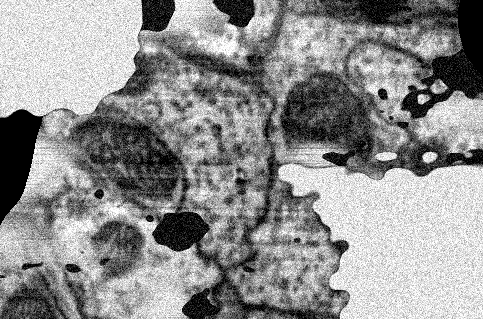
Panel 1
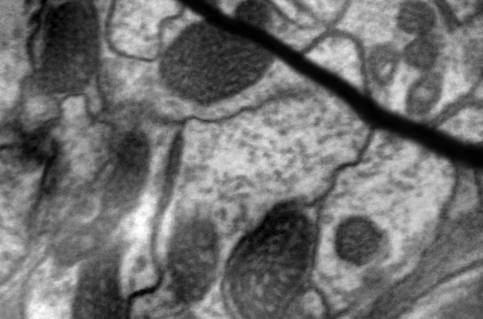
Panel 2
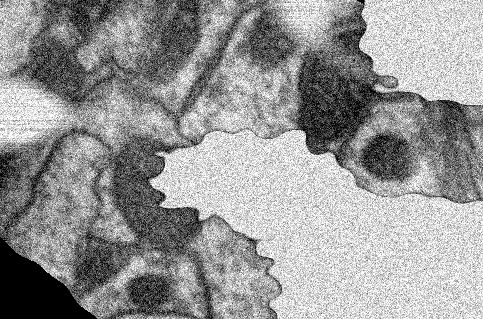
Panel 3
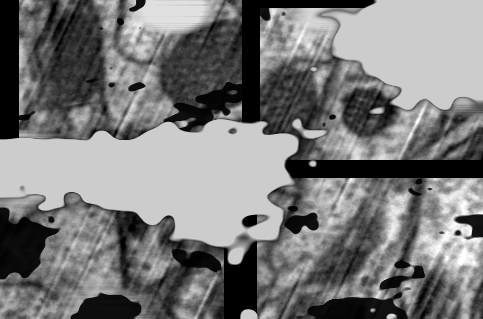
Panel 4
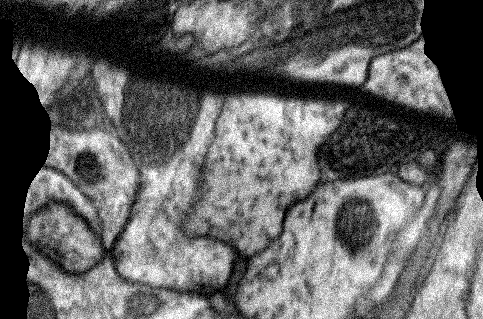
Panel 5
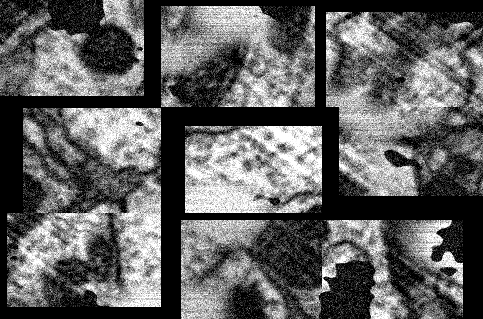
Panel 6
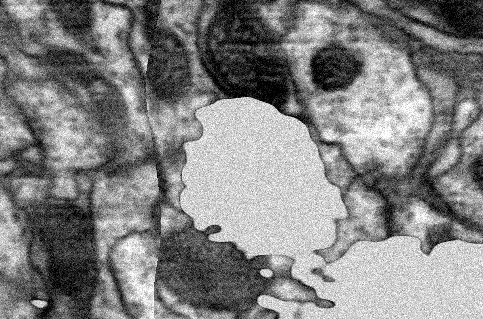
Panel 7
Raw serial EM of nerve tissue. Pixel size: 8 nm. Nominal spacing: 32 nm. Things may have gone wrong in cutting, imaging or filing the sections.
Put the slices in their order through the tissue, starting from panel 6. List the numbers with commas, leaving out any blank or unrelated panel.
6, 1, 4, 7, 3, 2, 5

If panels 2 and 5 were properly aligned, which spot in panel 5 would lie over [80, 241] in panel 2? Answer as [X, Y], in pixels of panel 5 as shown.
[310, 13]

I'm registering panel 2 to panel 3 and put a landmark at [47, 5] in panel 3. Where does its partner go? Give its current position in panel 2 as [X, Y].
[8, 118]

